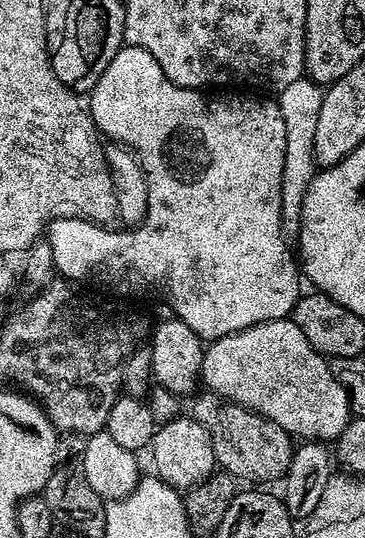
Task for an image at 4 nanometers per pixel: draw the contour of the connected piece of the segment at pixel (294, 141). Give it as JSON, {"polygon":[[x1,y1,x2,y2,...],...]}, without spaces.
{"polygon":[[303,76,295,84,287,84,279,92,277,107,283,112,283,124,287,127,287,152,283,156,283,180,281,181,281,231,286,239,296,239,301,233,301,209,303,196,315,173,316,162,313,156,315,124,319,120,319,108,323,108,325,90,316,82]]}

